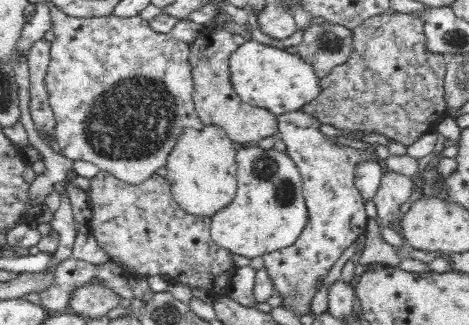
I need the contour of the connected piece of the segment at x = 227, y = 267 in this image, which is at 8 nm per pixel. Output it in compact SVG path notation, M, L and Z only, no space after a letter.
M99 170L93 179L90 179L91 185L89 185L89 189L86 191L88 194L90 204L91 204L91 219L87 221L91 234L95 236L97 243L101 246L109 257L114 257L114 259L118 259L119 261L123 261L125 265L130 267L130 273L139 274L144 276L152 276L152 275L167 275L171 281L178 281L181 284L185 284L190 288L201 288L206 289L212 295L221 294L227 291L230 285L230 281L236 270L233 266L231 266L231 256L232 253L219 247L210 236L210 223L211 220L209 217L199 217L197 215L191 215L186 211L181 209L181 206L175 201L173 195L170 191L170 184L168 180L163 177L159 177L155 172L151 178L148 178L147 181L141 183L140 185L132 185L119 179L116 179L114 175L108 174L107 172Z

